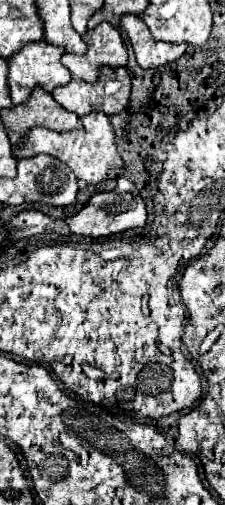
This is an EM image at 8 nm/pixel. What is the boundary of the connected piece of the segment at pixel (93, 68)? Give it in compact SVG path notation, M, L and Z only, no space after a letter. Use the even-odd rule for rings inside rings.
M100 23L96 29L86 31L84 41L88 43L88 53L84 55L62 55L62 65L70 69L74 79L88 83L98 81L102 67L126 67L128 51L120 31L110 23Z

